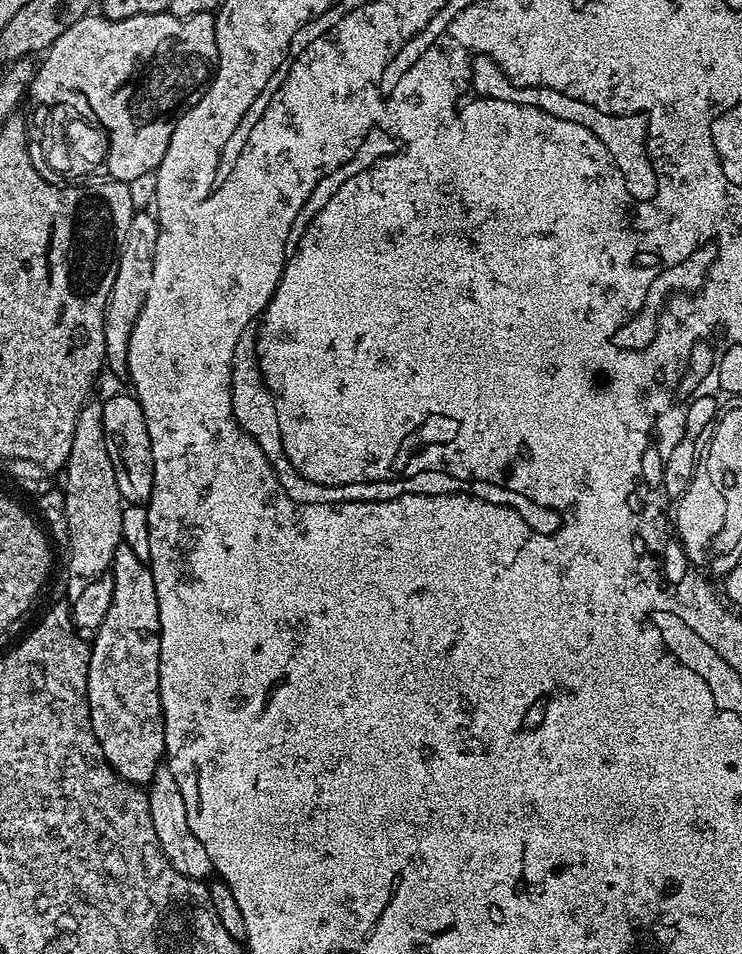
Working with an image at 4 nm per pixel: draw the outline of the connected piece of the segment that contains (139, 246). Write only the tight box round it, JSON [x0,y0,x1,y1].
[104,211,160,378]

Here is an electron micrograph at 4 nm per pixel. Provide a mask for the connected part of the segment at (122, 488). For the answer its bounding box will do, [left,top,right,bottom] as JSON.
[102,395,154,505]

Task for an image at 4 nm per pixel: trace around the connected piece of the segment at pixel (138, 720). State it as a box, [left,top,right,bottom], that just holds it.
[100,688,166,786]

